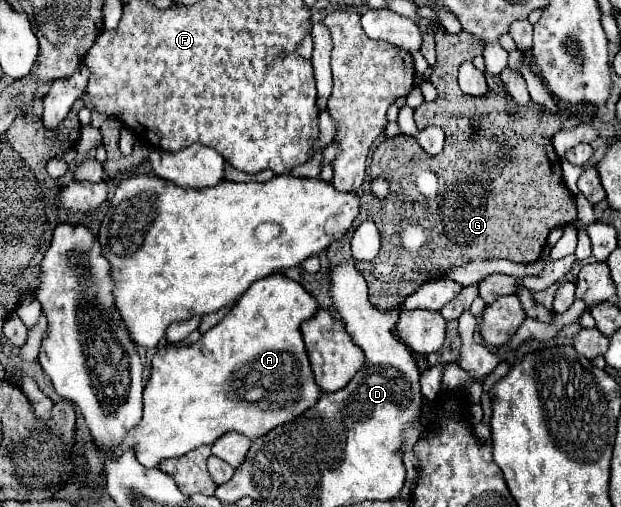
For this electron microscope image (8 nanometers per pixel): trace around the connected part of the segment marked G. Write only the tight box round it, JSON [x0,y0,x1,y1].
[327,33,577,311]

